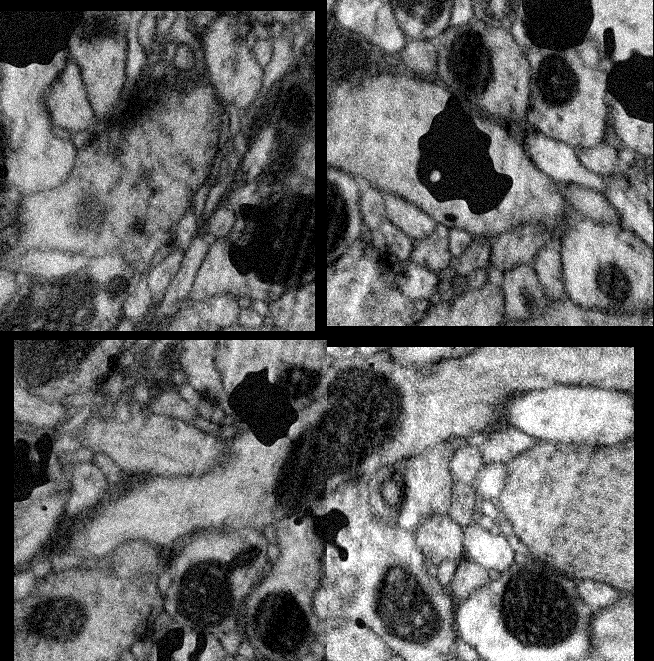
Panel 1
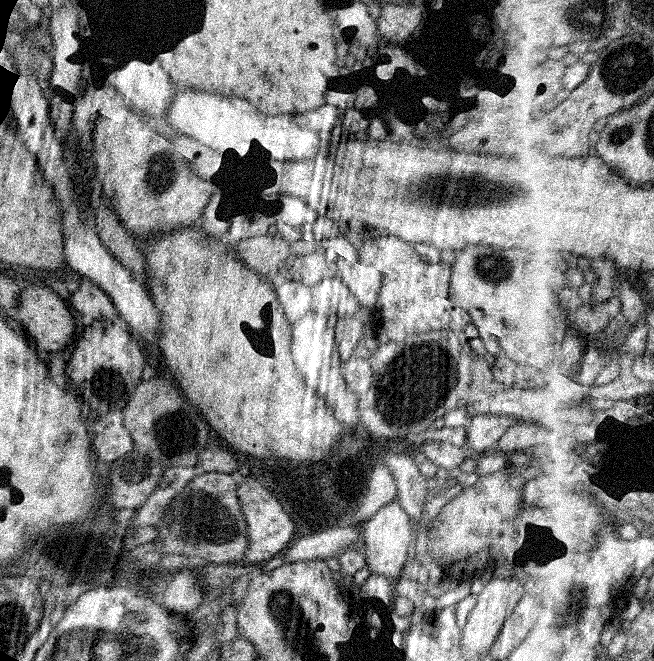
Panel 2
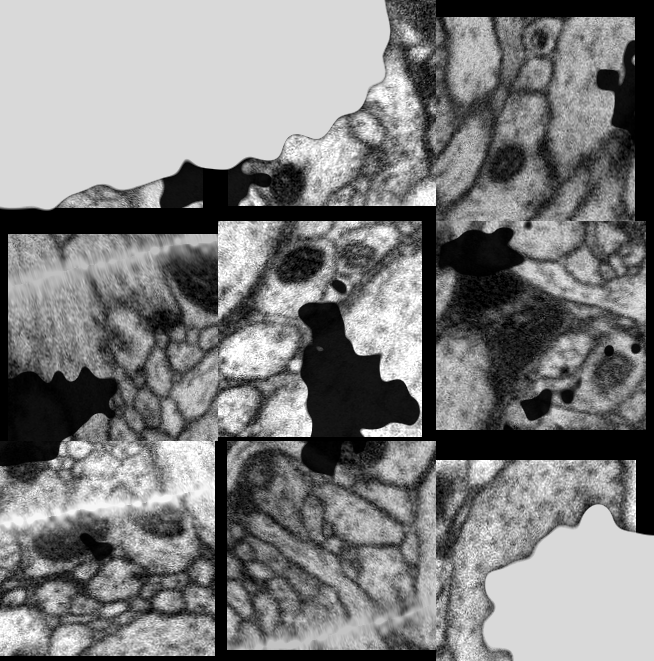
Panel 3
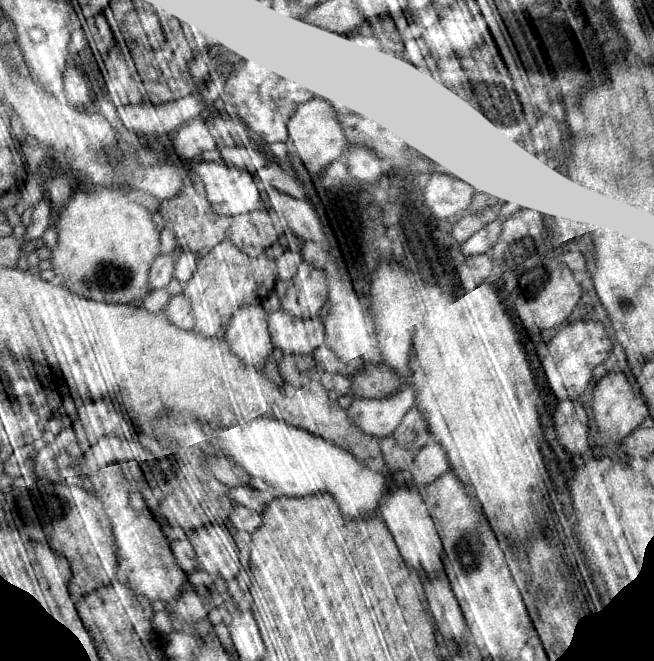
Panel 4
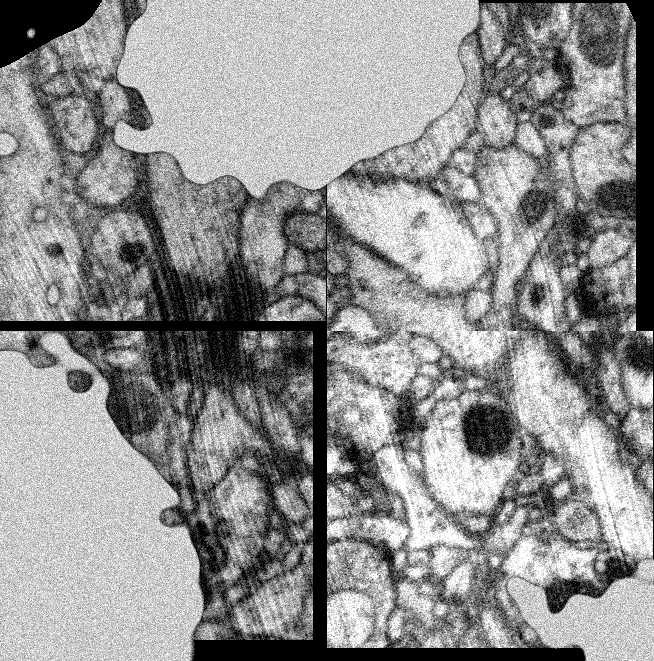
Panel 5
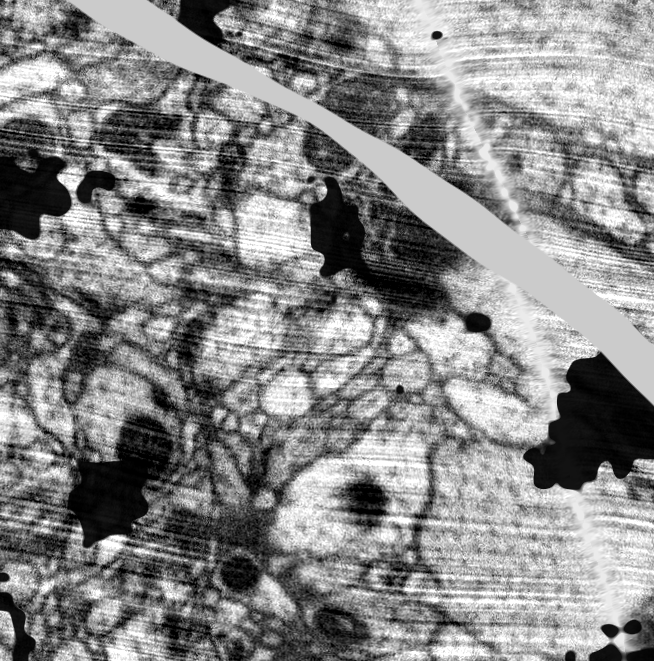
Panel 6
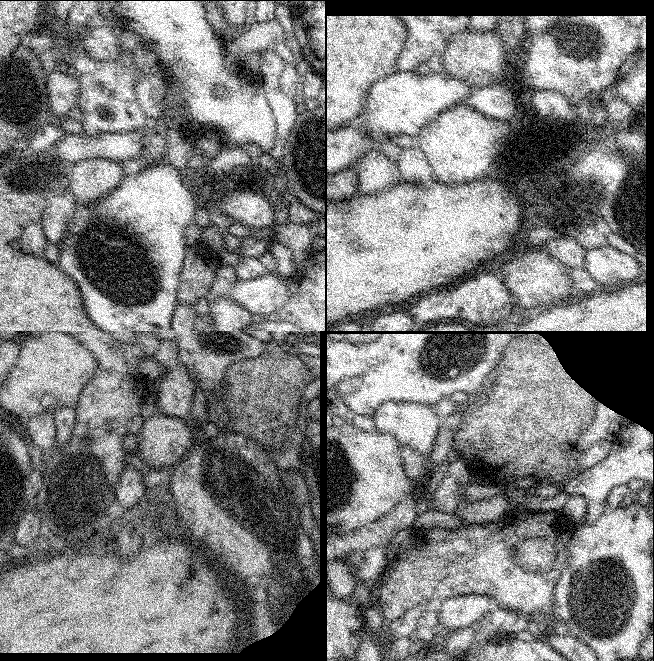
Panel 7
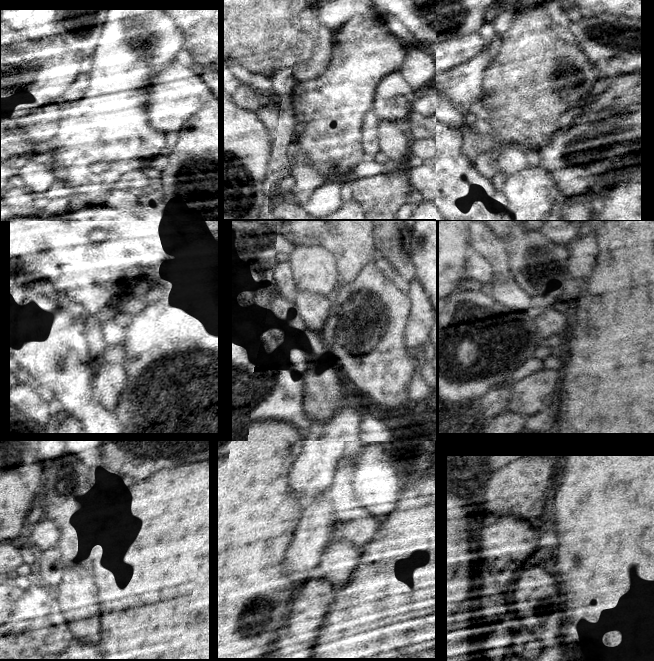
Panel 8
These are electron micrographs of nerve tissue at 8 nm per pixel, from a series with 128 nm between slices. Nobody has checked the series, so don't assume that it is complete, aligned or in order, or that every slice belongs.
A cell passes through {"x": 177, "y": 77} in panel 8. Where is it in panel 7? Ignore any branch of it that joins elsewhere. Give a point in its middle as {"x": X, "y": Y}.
{"x": 412, "y": 424}

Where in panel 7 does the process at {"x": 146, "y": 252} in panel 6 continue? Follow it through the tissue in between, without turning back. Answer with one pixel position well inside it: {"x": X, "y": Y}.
{"x": 455, "y": 612}

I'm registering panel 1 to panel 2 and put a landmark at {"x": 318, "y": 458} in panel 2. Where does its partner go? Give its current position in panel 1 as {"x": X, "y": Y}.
{"x": 357, "y": 110}

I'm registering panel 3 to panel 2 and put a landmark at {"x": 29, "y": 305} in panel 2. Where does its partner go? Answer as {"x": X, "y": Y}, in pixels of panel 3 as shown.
{"x": 230, "y": 424}

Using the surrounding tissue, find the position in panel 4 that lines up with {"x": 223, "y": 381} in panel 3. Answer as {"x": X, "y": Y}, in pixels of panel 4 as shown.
{"x": 584, "y": 391}

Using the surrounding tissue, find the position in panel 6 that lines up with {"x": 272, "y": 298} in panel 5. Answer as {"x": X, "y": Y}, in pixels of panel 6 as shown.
{"x": 372, "y": 312}

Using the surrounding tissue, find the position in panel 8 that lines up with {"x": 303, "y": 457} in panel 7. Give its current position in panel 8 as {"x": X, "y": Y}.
{"x": 618, "y": 57}

